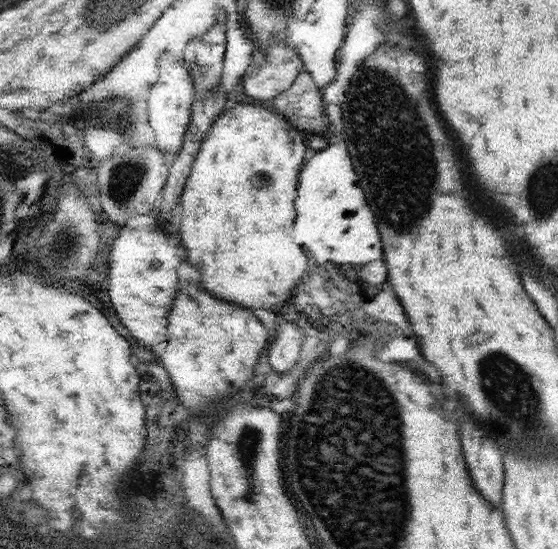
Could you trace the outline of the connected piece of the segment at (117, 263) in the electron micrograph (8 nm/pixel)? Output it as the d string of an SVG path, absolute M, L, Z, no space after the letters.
M155 226L141 228L121 228L119 236L113 240L113 250L109 254L109 298L119 316L121 324L129 334L143 346L155 346L167 338L167 314L173 304L177 290L177 266L179 258L175 246L165 238L163 230Z

